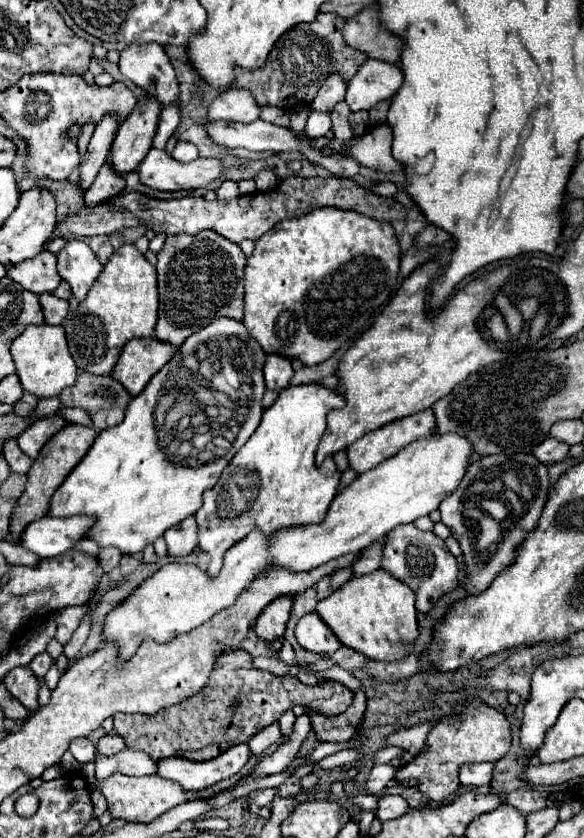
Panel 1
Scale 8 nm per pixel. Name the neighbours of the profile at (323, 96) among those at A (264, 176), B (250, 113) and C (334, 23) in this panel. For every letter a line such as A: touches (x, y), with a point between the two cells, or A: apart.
A: apart
B: apart
C: touches (325, 81)

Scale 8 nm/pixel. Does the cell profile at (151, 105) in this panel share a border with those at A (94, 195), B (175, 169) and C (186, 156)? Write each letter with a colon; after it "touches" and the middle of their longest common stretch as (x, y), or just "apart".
A: touches (114, 168)
B: touches (144, 156)
C: apart

